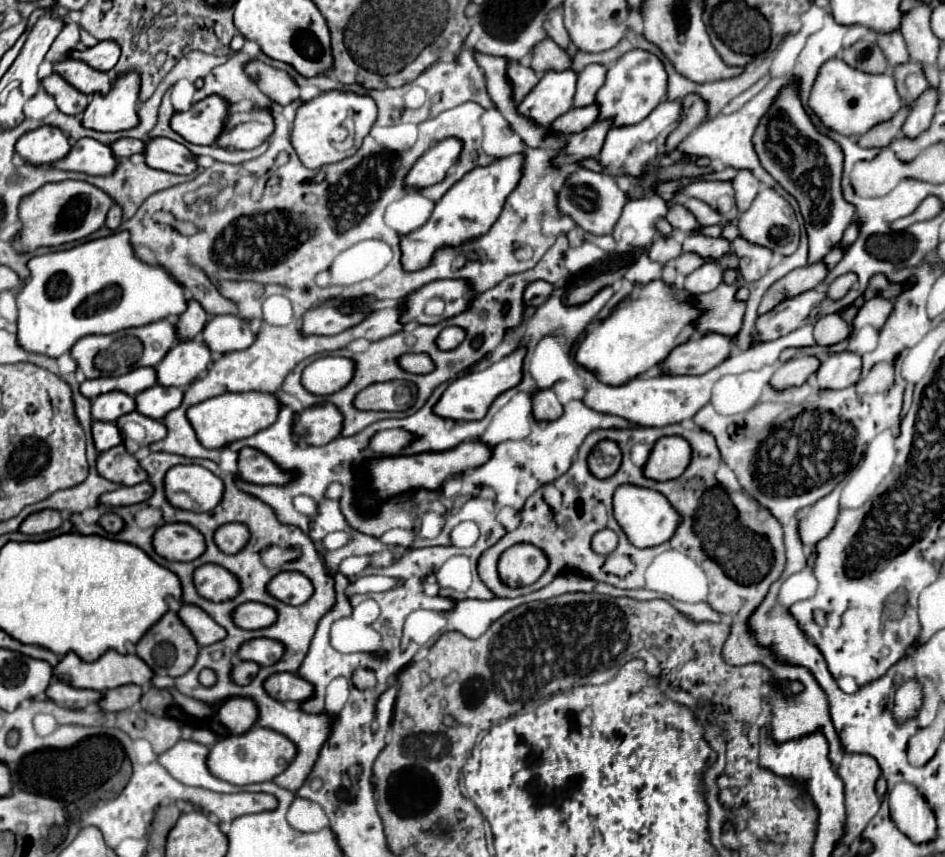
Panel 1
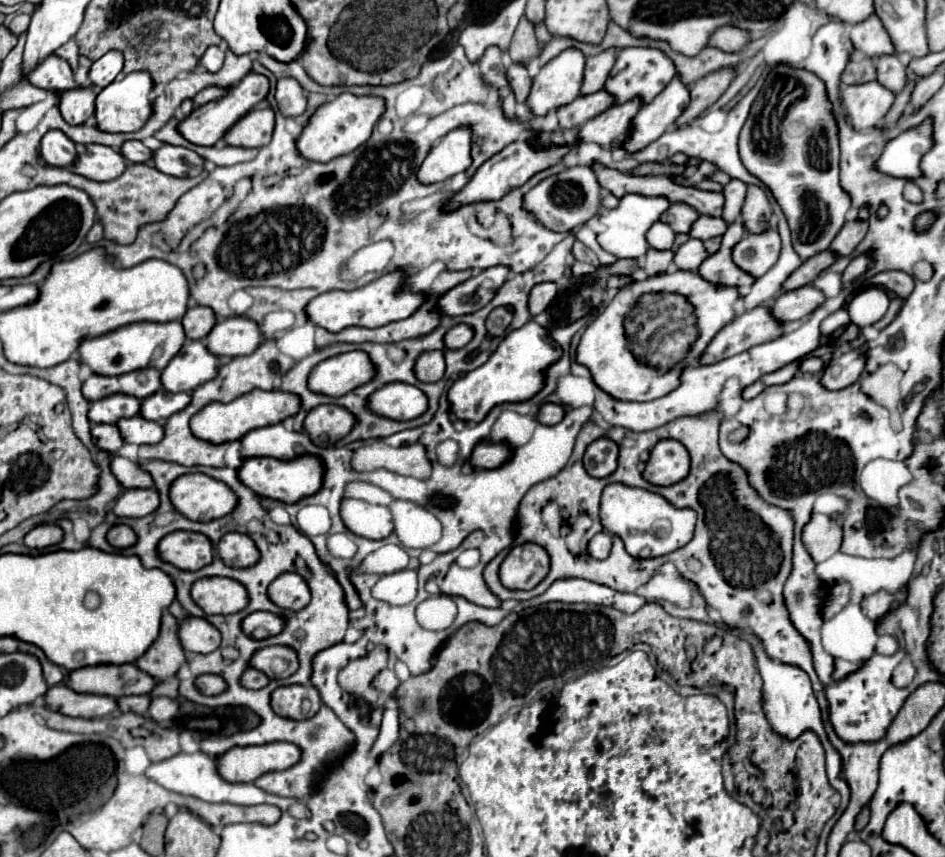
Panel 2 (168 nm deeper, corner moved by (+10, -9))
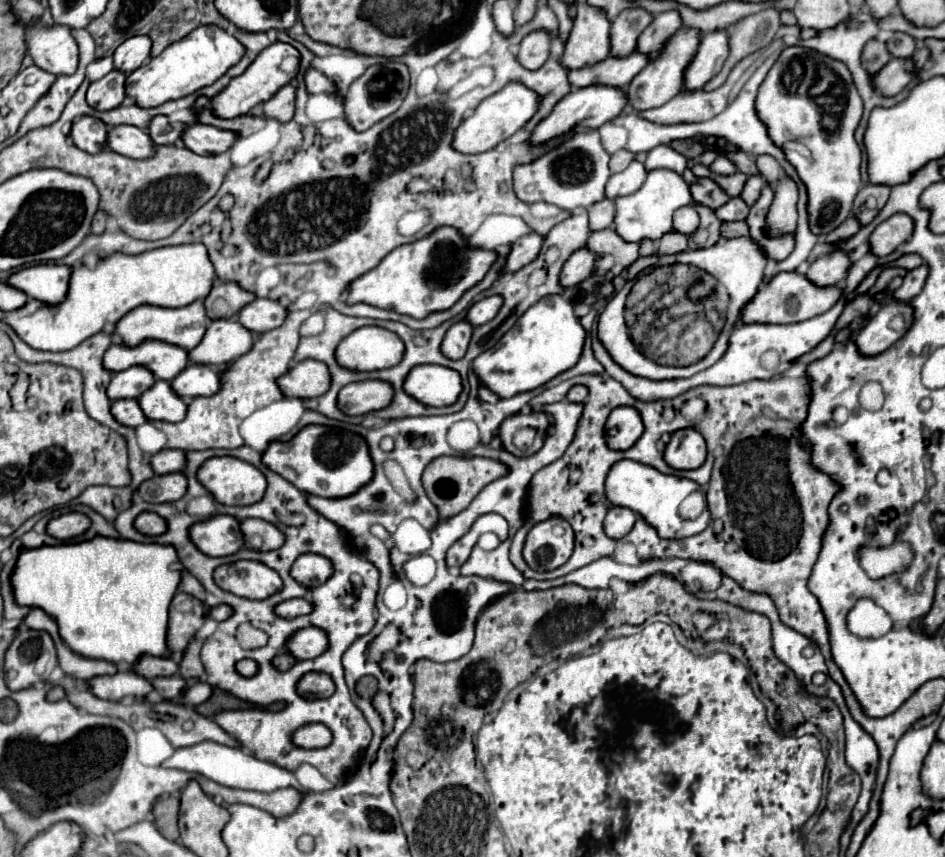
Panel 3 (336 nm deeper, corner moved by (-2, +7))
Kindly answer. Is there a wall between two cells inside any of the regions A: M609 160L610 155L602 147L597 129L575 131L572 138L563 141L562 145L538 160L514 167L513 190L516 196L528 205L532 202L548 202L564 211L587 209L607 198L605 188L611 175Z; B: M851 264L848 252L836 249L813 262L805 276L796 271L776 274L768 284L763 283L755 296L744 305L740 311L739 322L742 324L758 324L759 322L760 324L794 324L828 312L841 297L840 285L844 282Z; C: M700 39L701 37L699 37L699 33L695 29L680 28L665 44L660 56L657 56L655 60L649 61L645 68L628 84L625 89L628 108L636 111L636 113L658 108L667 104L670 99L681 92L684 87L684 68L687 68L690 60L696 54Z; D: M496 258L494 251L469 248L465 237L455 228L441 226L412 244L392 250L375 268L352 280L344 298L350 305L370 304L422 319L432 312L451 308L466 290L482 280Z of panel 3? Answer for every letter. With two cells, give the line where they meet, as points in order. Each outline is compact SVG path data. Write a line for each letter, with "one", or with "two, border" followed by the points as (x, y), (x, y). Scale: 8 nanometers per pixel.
A: one
B: two, border (805, 276), (815, 285), (821, 287), (829, 285), (839, 286)
C: one
D: one

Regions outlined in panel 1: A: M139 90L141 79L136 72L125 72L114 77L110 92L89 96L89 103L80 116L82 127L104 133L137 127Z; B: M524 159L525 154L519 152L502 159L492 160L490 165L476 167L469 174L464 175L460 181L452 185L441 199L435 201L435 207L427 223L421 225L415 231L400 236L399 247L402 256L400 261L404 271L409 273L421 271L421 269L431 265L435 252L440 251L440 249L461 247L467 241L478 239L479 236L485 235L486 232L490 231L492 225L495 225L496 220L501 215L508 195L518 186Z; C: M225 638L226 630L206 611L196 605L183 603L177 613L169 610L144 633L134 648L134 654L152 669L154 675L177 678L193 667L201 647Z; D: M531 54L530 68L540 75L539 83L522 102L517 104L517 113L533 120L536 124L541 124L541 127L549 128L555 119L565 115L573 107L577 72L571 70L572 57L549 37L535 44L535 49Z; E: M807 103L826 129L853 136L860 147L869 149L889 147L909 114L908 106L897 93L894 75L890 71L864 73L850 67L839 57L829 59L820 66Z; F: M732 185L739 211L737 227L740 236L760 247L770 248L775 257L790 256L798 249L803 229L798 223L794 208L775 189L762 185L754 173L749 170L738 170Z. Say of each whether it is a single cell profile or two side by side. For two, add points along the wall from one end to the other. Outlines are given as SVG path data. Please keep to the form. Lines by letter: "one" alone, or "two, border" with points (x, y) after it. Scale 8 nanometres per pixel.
A: one
B: one
C: two, border (177, 613), (178, 618), (190, 631), (195, 638), (195, 642), (200, 647)
D: two, border (570, 69), (561, 71), (548, 70), (540, 75)
E: two, border (905, 106), (902, 106), (888, 120), (872, 126), (856, 139)
F: two, border (762, 185), (750, 205), (739, 214)

